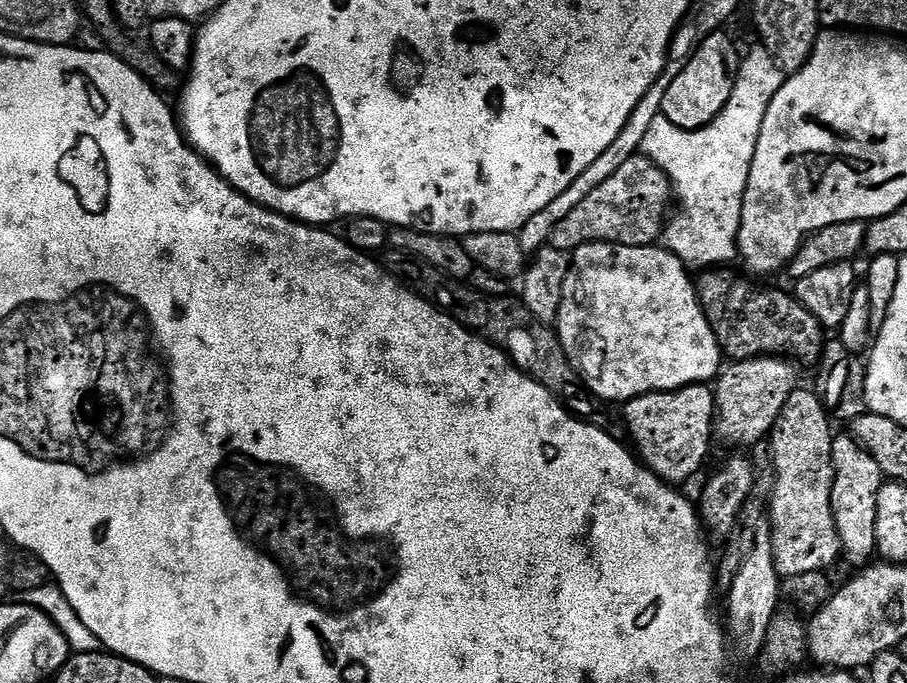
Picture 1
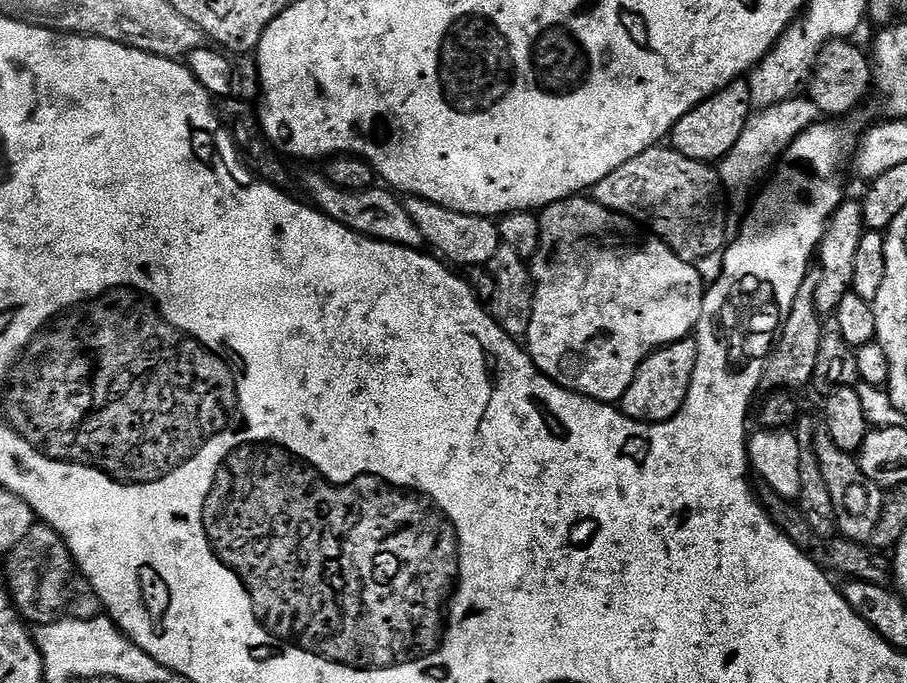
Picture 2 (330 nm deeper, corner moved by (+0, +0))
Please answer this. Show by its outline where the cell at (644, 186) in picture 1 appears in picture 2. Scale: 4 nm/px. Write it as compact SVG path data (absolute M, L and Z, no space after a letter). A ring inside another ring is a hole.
M657 146L630 158L630 162L595 184L590 196L606 210L635 222L664 241L671 252L688 264L720 252L729 239L728 204L719 171L711 163L678 154L671 146Z

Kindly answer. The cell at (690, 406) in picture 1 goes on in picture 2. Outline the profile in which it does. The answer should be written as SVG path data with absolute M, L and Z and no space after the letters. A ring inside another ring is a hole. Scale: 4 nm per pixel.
M692 338L679 340L650 353L642 362L642 366L638 366L638 374L634 382L630 382L630 390L626 390L624 397L619 400L620 411L631 420L639 420L646 424L660 424L664 420L673 420L686 402L686 394L690 390L697 362L698 346Z

